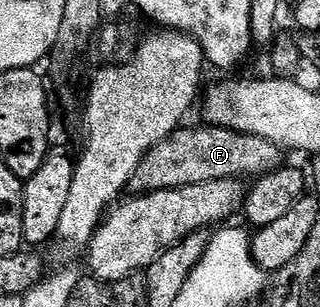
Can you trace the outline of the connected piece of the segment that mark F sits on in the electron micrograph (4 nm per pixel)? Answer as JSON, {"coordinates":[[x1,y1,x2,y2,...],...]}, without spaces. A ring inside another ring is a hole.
{"coordinates":[[182,126,155,145,139,162,139,170,131,178,128,191,133,194,166,192,172,188,195,186,199,182,212,180,235,180,266,176,282,167,283,149,280,144,267,142,255,134,236,132,233,128]]}

